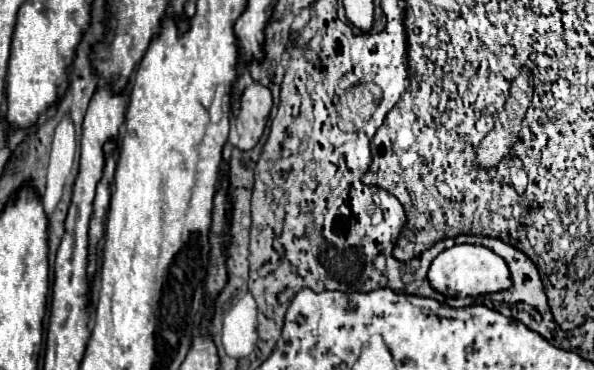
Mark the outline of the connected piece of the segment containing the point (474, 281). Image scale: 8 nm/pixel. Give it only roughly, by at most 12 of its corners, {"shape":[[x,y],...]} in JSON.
{"shape":[[455,244],[429,266],[433,290],[493,294],[511,286],[505,260]]}

